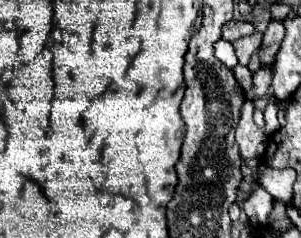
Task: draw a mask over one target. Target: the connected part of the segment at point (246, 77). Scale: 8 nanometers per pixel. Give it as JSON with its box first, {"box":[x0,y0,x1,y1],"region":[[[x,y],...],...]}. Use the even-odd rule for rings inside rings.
{"box":[233,64,253,90],"region":[[[237,64],[237,66],[233,68],[233,74],[235,74],[237,82],[243,86],[243,90],[251,90],[251,88],[253,88],[253,72],[251,72],[247,66]]]}

